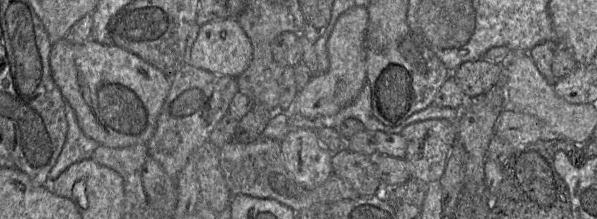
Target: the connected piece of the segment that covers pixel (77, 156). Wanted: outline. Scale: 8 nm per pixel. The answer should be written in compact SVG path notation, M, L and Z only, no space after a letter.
M66 101L65 116L68 125L66 140L56 163L48 174L48 182L54 181L70 165L90 159L99 146L80 129L75 112Z

